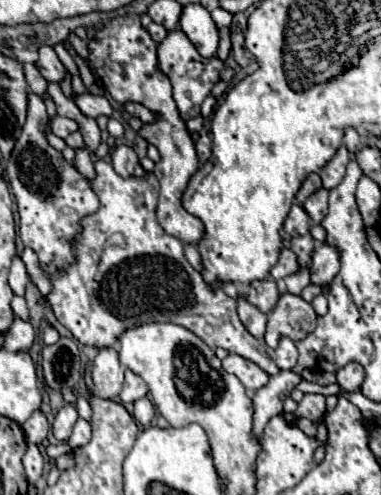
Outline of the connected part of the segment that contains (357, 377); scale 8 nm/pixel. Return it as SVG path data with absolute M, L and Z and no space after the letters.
M348 363L336 373L336 383L340 385L340 391L342 391L340 395L358 391L362 381L364 381L364 369L360 363Z

